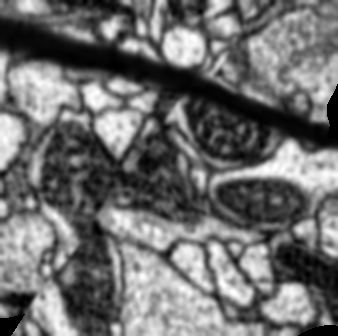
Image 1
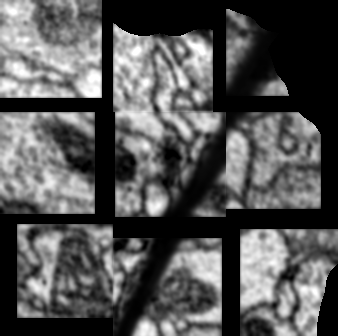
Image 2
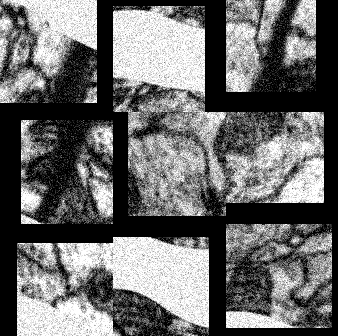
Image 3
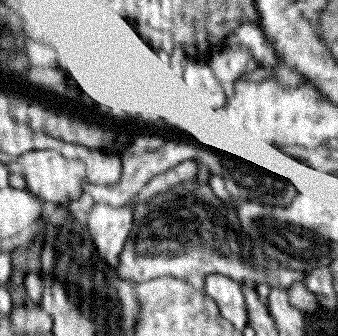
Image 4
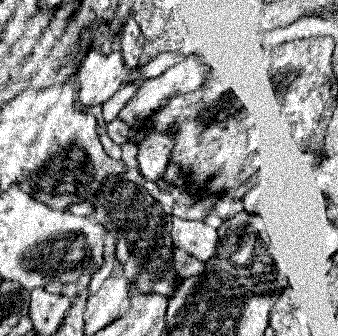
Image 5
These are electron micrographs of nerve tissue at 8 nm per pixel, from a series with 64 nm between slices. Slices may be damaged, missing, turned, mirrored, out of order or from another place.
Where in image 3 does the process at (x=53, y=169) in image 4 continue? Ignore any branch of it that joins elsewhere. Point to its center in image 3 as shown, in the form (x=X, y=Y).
(x=322, y=267)

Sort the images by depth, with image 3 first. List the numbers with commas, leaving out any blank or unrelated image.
3, 2, 5, 1, 4

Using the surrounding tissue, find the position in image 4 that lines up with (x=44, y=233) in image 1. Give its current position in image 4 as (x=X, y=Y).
(x=44, y=313)

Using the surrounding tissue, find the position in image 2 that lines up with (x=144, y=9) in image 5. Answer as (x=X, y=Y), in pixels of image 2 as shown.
(x=145, y=63)

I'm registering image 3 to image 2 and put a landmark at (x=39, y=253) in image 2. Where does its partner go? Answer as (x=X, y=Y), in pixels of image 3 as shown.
(x=290, y=288)

